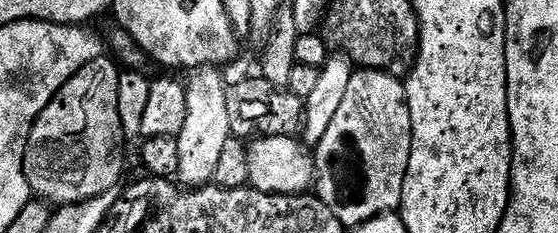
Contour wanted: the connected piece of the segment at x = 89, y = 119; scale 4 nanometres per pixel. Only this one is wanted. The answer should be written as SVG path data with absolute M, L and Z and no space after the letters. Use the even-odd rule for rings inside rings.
M98 57L74 72L72 78L51 97L48 106L34 120L27 133L21 155L22 173L31 193L53 207L83 203L104 192L113 191L124 174L126 158L122 150L128 144L128 138L120 123L119 78L122 72L113 59L107 58Z

